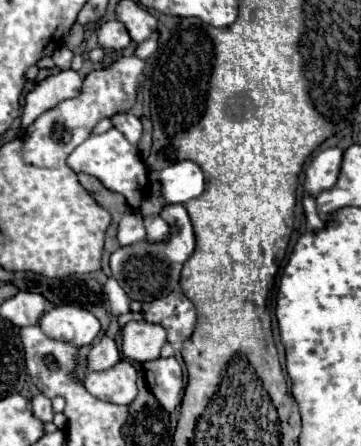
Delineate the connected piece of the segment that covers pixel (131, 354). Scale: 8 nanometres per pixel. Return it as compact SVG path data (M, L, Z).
M128 322L122 330L122 354L130 362L150 362L160 358L160 350L166 342L166 332L158 324Z

